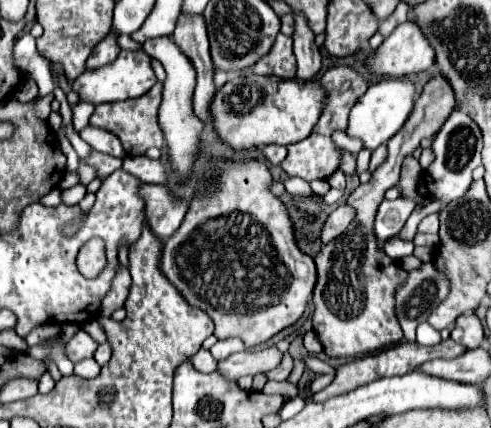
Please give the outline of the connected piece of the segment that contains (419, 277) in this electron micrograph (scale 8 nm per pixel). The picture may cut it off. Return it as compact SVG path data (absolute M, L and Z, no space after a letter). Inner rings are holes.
M425 262L421 268L411 270L407 282L403 284L401 290L397 290L397 320L403 328L405 340L415 342L415 330L421 322L429 318L429 314L445 300L445 294L449 294L449 278L443 270L435 268L435 262Z

